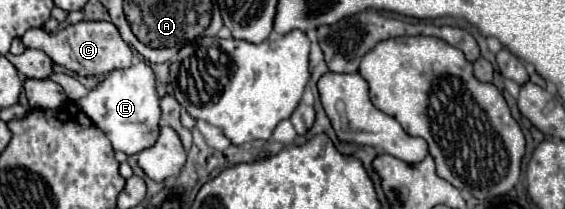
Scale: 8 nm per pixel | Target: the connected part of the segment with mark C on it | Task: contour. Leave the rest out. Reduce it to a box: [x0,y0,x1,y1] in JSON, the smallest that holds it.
[22,21,132,77]

